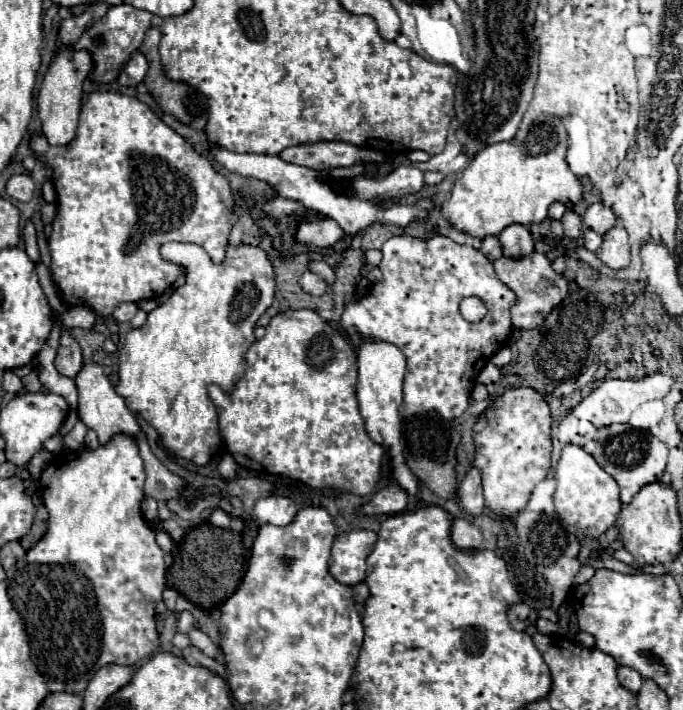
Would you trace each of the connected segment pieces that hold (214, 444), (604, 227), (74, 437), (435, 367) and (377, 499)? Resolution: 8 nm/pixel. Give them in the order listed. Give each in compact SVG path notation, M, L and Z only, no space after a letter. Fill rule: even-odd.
M164 243L160 247L164 261L180 265L186 273L186 283L178 287L168 301L158 305L142 327L132 329L120 349L120 381L116 393L124 397L128 409L140 415L150 427L158 431L162 443L174 455L192 461L194 465L206 465L212 453L220 447L216 407L208 397L208 385L216 383L230 391L242 377L244 353L254 343L254 325L260 315L272 305L276 281L274 267L268 253L254 245L228 245L226 257L214 263L208 253L194 243Z
M594 203L588 207L586 215L582 217L582 221L596 233L604 235L608 233L608 229L612 229L616 225L616 215L612 213L612 209L606 209L604 205L600 203Z
M78 421L78 423L74 425L74 429L64 437L66 449L70 449L70 451L82 449L82 447L84 447L84 435L86 435L86 429L88 429L88 427L86 427L82 421Z
M398 235L398 237L392 237L388 239L384 245L382 245L382 261L380 261L380 271L384 275L384 281L378 283L378 285L372 285L368 289L368 293L364 297L360 297L356 303L348 303L346 309L344 309L344 315L342 315L342 327L344 331L350 335L350 339L358 339L358 337L370 337L370 339L378 339L378 341L388 341L388 343L394 343L406 357L406 375L404 375L404 403L400 407L400 415L402 417L410 417L410 415L420 415L420 413L428 413L428 411L436 411L438 415L442 415L444 419L456 419L460 417L468 405L470 405L470 393L474 389L474 383L476 383L476 375L482 371L482 367L488 363L488 359L506 345L510 333L512 333L512 323L510 323L510 307L514 303L514 293L496 277L494 273L494 267L492 267L492 261L488 257L484 257L484 253L480 249L474 249L472 245L458 245L454 243L450 237L442 237L442 235L436 235L428 241L424 239L414 239L414 237L408 237L408 235ZM464 297L480 297L486 307L488 307L488 315L486 319L482 319L480 323L470 323L466 321L460 311L458 311L458 305Z
M390 485L390 487L380 489L374 495L374 499L368 505L364 505L360 511L366 513L366 515L372 515L372 513L374 515L382 515L382 513L394 515L394 513L402 513L406 509L406 505L408 505L406 491L402 491L400 487Z

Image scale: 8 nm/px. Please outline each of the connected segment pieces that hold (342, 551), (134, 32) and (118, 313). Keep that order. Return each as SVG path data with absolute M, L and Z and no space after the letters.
M356 529L340 533L332 547L330 573L346 585L360 583L366 575L366 557L376 543L378 533L370 529Z
M126 3L114 5L108 9L108 13L100 21L96 21L90 29L86 29L82 33L82 37L74 43L74 49L88 49L96 63L96 71L94 71L96 81L108 83L118 77L118 73L124 67L124 63L128 61L128 57L142 45L144 33L150 25L152 25L152 13L136 9Z
M120 303L120 305L114 309L112 317L114 317L116 321L130 321L136 311L138 311L136 303Z

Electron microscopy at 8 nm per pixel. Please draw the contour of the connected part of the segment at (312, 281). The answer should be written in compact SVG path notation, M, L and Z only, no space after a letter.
M306 271L302 277L300 277L300 285L302 285L302 289L306 291L306 293L310 293L310 295L314 295L314 297L320 297L320 295L324 295L324 293L328 293L328 283L324 281L324 279L320 279L318 275L314 275L312 271Z

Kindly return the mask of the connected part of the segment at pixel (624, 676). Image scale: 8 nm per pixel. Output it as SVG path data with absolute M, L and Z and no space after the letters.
M620 667L618 679L620 679L622 687L626 687L626 689L630 689L630 691L634 691L634 693L638 693L640 687L642 687L642 677L640 677L640 673L636 673L634 669Z

